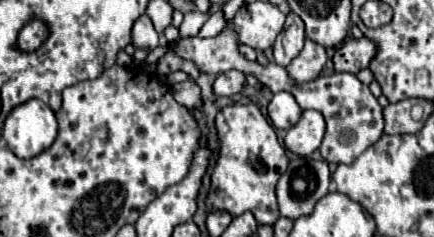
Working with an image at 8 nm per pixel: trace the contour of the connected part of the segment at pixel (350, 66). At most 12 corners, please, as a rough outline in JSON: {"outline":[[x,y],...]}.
{"outline":[[369,38],[345,40],[335,52],[337,72],[367,68],[377,48]]}

